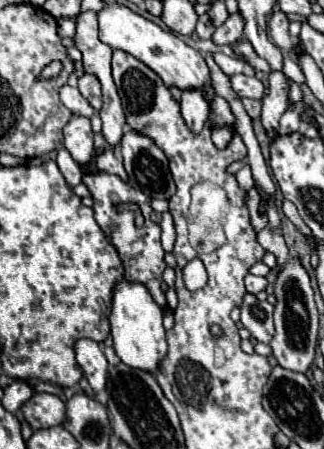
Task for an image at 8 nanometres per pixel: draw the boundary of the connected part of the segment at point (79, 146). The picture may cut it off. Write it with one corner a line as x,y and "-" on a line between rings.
74,113
72,119
64,125
64,147
70,151
76,163
84,165
92,159
92,153
94,153
92,137
94,133
92,133
88,117

